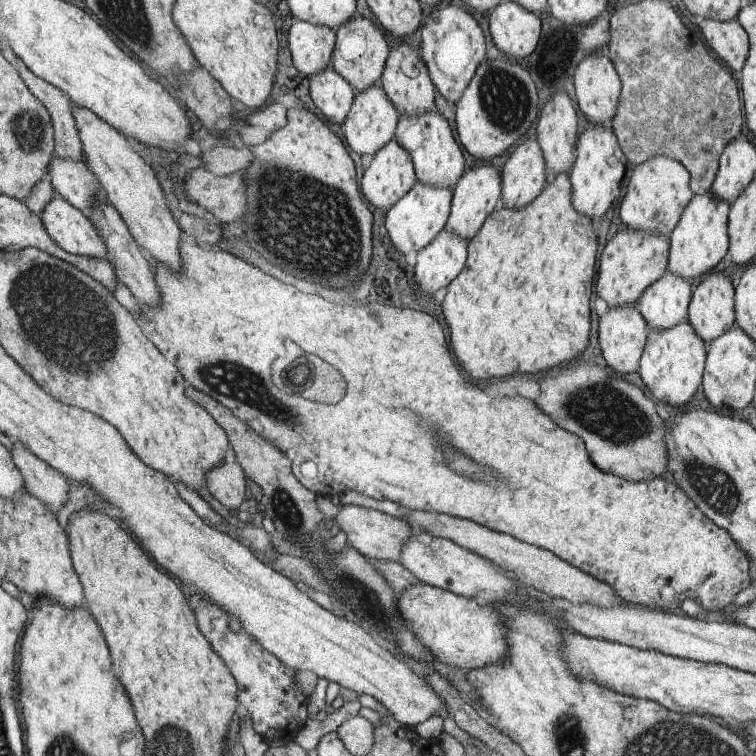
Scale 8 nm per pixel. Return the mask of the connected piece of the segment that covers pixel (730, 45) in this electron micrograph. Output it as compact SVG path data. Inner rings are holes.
M700 18L700 30L704 34L704 40L708 46L716 52L718 58L722 58L729 70L738 73L742 70L749 53L749 36L748 33L742 28L742 25L737 19L732 19L728 22L715 21L712 19Z

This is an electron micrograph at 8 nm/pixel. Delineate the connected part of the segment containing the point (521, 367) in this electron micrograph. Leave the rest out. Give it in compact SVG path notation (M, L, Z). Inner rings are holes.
M564 173L556 175L528 208L497 209L479 234L469 240L466 266L448 286L442 314L448 324L452 350L472 380L500 379L518 373L544 375L564 362L570 364L586 350L598 250L594 227L591 218L580 214L572 204L571 179Z

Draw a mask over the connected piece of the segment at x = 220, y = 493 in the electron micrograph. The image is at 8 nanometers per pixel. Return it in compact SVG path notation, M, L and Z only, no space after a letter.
M230 451L205 476L205 486L218 502L221 502L231 512L241 509L241 502L249 488L246 484L247 473L236 460L235 453Z

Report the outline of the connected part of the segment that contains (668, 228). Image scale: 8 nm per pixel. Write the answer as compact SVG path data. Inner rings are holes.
M657 156L632 167L626 195L620 202L620 216L624 228L642 231L647 235L669 237L681 222L685 209L691 204L691 175L678 161Z

